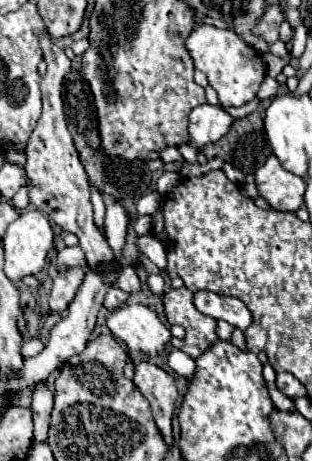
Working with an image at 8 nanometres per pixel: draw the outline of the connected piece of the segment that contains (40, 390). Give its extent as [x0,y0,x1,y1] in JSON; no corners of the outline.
[30,380,54,442]

